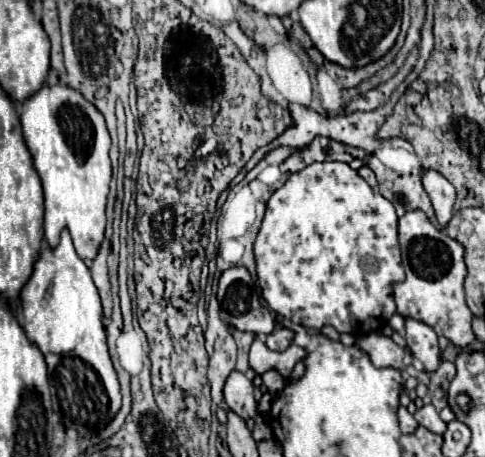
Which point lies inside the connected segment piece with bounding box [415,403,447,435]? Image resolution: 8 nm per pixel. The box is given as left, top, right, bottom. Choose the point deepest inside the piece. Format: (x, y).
(427, 416)

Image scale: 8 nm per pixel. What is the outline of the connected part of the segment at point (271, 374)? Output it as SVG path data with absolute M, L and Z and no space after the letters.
M267 371L267 373L261 375L261 379L263 379L263 385L267 387L267 391L269 391L271 395L279 395L279 393L283 391L285 379L283 379L277 371Z

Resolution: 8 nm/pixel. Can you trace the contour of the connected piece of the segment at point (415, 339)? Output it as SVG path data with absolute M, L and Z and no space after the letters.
M407 319L405 321L405 341L409 351L413 353L413 357L417 357L425 371L435 371L441 363L441 355L439 355L439 345L437 345L437 333L415 319Z

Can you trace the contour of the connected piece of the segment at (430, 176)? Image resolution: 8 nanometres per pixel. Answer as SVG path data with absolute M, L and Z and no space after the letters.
M423 169L421 173L421 183L433 203L435 217L441 227L449 223L453 217L453 205L455 205L455 187L439 173L433 169Z

